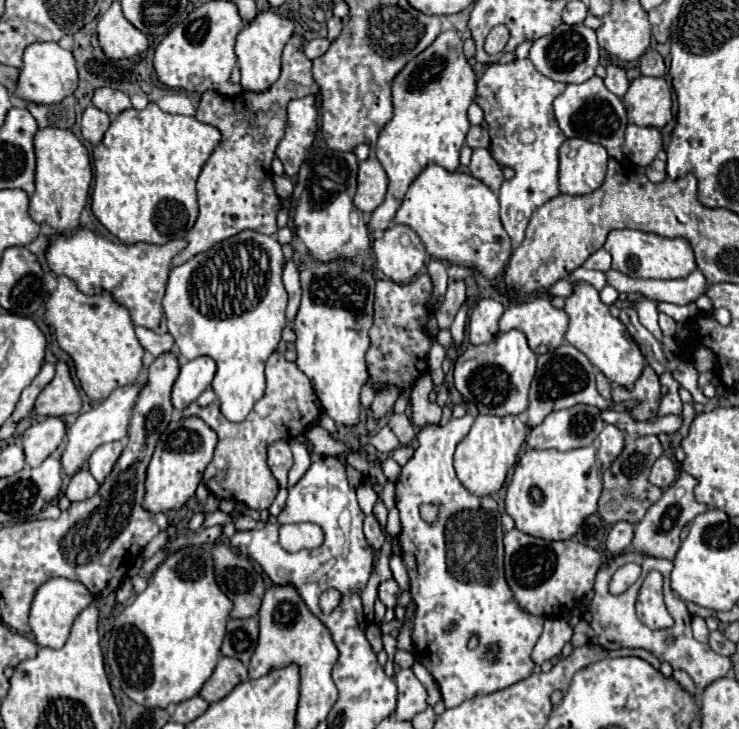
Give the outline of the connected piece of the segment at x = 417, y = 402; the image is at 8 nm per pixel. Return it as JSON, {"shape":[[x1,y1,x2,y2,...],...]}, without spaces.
{"shape":[[423,374,411,390,411,420,415,426,423,428,427,424,437,424,441,418,441,408,429,402,429,392,433,390,433,382,429,374]]}

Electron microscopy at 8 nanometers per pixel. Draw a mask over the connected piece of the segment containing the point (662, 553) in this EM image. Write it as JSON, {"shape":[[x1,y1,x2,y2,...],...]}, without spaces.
{"shape":[[679,472,679,478,663,492,663,496,647,510,645,518,635,526,635,538,633,538,633,548,649,554,649,556,657,556,657,558,673,558,675,552,679,550,681,544,681,528,691,524,691,520,695,520,695,516,703,514,709,510,707,504,697,502,693,490,697,486,697,480,685,472]]}

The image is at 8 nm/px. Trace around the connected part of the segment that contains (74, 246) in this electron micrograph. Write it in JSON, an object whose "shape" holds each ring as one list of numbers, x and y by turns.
{"shape":[[89,230,73,232,71,236,55,234,47,250,49,268,57,276,71,278,77,288,85,294,111,294,111,298,129,310,135,326,155,330,163,318,163,292,167,286,167,276,173,268,171,260,187,246,185,240,173,240,167,244,115,244,111,240,99,238]]}

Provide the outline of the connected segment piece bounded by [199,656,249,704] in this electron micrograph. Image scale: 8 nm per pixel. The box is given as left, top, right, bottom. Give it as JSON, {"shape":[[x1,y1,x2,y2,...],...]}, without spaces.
{"shape":[[221,656,217,662,217,668,213,670,211,678,203,684,199,696,203,696,203,700,207,700,209,704,219,702,221,698,225,698,239,682,245,682,247,676,247,668,235,660,235,658,227,658]]}

